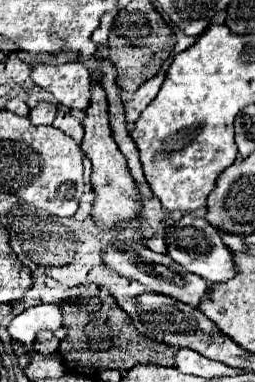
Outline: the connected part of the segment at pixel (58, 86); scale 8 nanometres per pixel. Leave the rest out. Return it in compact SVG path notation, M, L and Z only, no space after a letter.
M65 63L65 65L37 65L31 69L33 81L49 91L59 105L69 109L85 111L89 107L89 87L91 75L83 63Z

